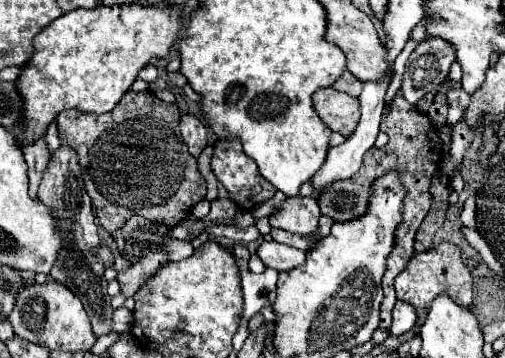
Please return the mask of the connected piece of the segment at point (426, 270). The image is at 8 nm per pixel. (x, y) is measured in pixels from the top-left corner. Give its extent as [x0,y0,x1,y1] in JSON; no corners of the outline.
[395,242,473,324]

